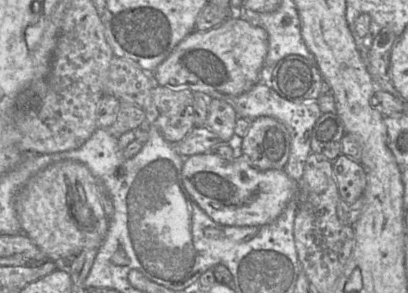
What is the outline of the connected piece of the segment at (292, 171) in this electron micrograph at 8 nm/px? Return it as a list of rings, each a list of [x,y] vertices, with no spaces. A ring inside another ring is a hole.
[[[257,83],[230,102],[240,118],[252,121],[260,116],[269,116],[285,125],[290,134],[290,153],[284,170],[291,179],[300,180],[303,176],[305,162],[311,153],[311,135],[314,125],[322,115],[317,100],[307,99],[301,102],[293,102],[280,96],[271,86]]]

